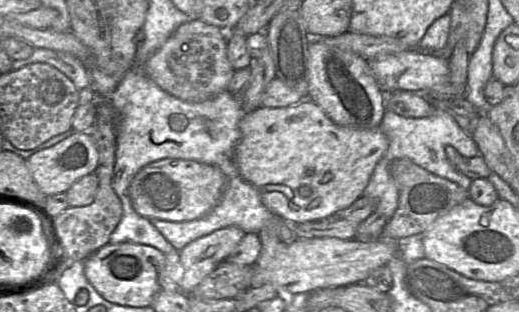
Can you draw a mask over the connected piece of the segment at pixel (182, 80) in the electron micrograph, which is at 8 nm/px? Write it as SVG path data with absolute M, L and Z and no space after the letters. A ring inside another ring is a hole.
M198 18L180 25L145 62L143 69L164 91L181 100L195 103L227 90L235 72L227 57L227 33Z

